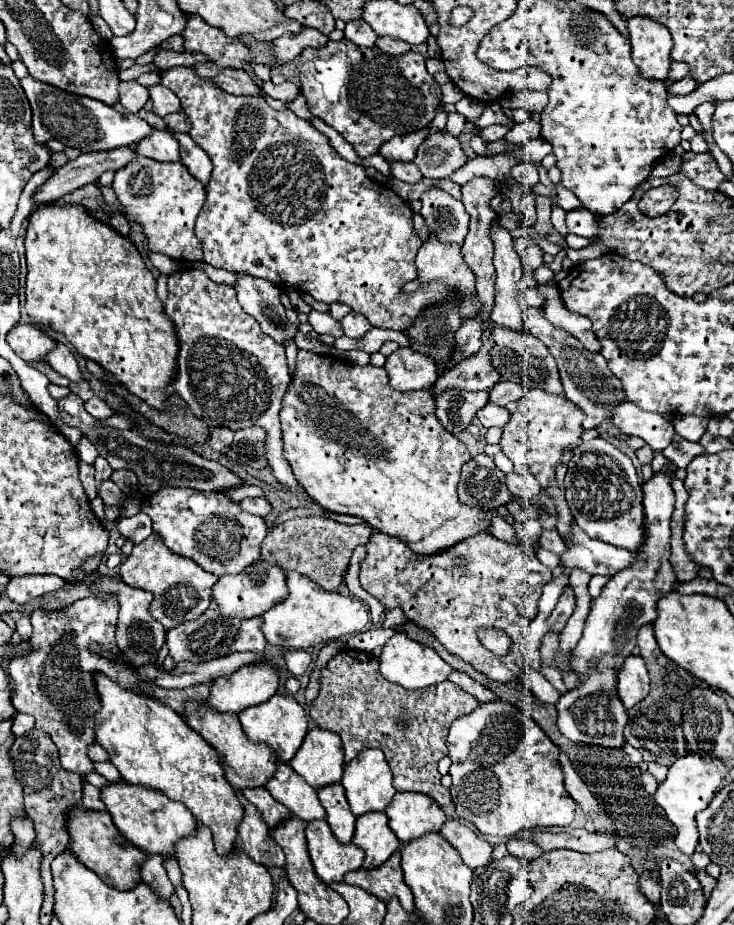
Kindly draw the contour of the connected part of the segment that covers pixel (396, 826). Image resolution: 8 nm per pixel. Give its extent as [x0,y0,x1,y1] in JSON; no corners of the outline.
[385,792,445,842]

